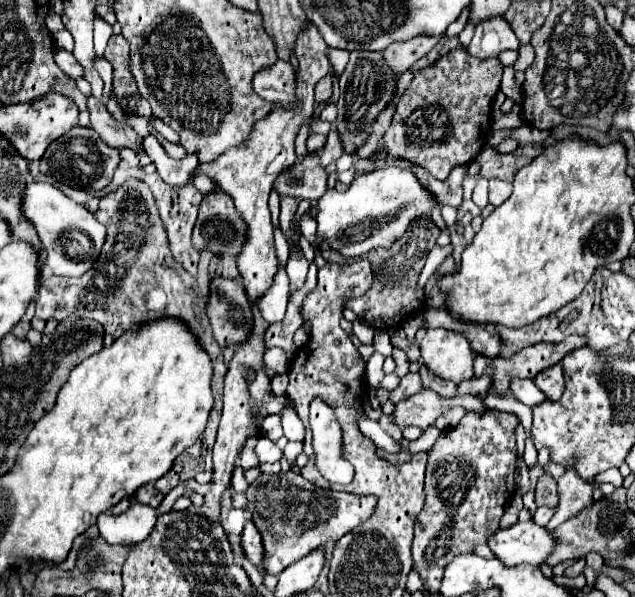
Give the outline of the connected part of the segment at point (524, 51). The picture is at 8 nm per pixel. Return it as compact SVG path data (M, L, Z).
M521 45L519 47L519 59L515 63L515 71L525 71L533 63L533 57L535 57L533 47L531 45Z

